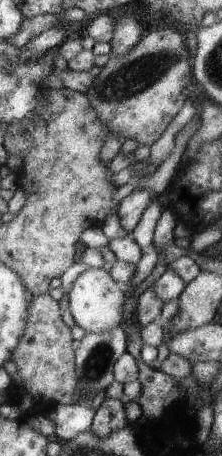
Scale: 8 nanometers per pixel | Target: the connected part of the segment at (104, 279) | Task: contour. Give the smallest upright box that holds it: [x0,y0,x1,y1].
[64,267,123,333]

